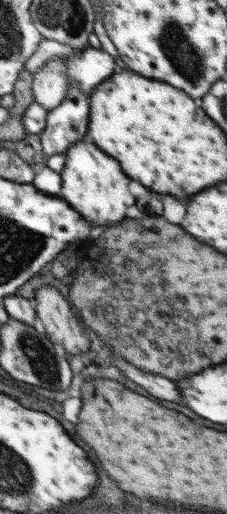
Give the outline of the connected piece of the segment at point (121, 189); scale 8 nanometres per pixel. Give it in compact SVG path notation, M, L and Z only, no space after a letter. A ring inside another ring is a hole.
M87 136L73 142L64 152L65 162L61 169L60 194L69 206L77 210L92 224L92 229L107 230L111 226L117 226L125 218L125 210L131 208L133 196L127 190L127 178L119 170L117 162L103 154L99 148L87 142Z

